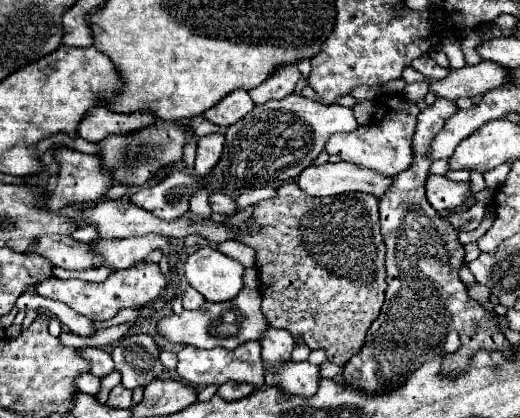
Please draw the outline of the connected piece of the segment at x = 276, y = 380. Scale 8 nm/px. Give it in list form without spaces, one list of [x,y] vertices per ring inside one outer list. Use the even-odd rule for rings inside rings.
[[[290,362],[266,372],[266,386],[280,386],[282,390],[304,398],[312,398],[312,394],[316,394],[320,380],[320,368],[310,362]]]

